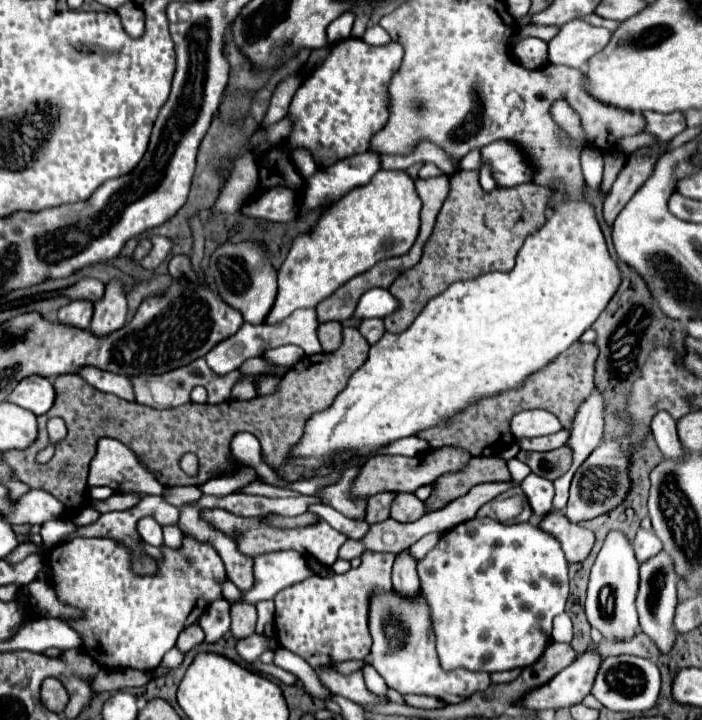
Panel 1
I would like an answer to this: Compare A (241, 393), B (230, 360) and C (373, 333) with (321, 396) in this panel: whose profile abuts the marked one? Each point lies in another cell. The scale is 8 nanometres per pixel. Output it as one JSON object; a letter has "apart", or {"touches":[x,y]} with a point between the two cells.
{"A":{"touches":[244,400]},"B":{"touches":[314,353]},"C":{"touches":[363,337]}}

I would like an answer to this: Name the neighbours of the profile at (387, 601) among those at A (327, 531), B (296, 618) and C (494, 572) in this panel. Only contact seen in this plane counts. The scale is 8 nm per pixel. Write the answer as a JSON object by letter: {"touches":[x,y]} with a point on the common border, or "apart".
{"A":"apart","B":{"touches":[368,619]},"C":{"touches":[435,646]}}

